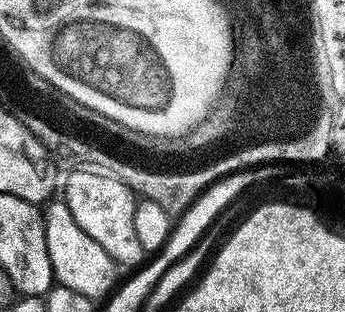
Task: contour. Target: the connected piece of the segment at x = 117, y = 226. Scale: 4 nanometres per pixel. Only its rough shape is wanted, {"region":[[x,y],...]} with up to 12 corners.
{"region":[[99,170],[70,173],[74,222],[117,265],[144,260],[136,193]]}

